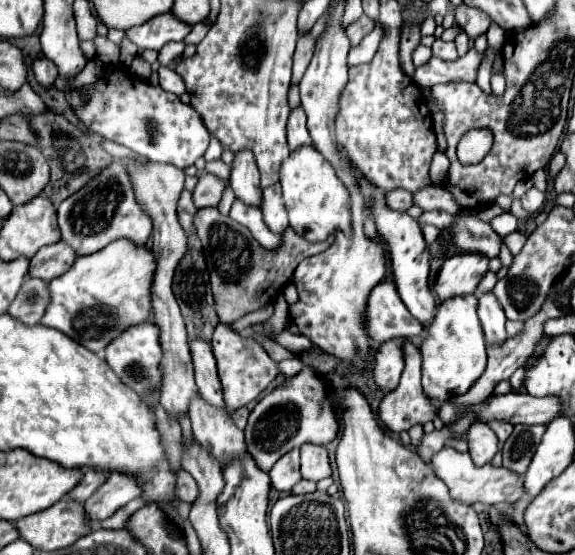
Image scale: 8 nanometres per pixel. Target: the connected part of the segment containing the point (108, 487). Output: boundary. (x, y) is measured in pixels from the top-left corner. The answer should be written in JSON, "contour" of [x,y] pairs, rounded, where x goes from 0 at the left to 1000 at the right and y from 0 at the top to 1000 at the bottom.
{"contour":[[[193,856],[158,892],[158,899],[144,906],[148,932],[155,939],[179,939],[242,892],[245,885],[238,885],[238,870],[231,870],[231,863],[217,863],[217,856]]]}

